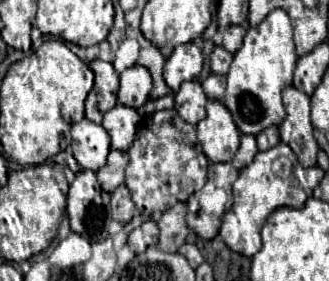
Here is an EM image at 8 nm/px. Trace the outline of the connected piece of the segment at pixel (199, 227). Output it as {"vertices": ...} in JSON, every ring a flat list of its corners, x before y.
{"vertices":[[193,193,189,199,187,199,187,205,189,205,189,211,187,211,187,223,189,227,203,239,213,239,219,231,219,225,221,225,221,219,215,217,215,215,201,215,201,209,199,209,199,199,197,199,197,193]]}

